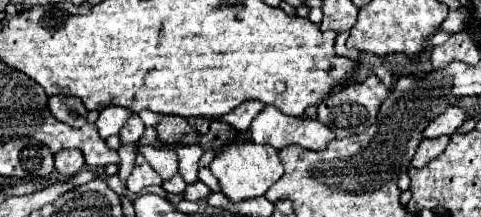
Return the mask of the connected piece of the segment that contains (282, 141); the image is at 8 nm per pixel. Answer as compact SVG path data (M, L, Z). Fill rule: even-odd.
M265 105L251 123L251 139L255 143L267 143L277 151L293 143L311 151L321 151L327 141L335 139L335 133L317 119L289 117L277 107Z

